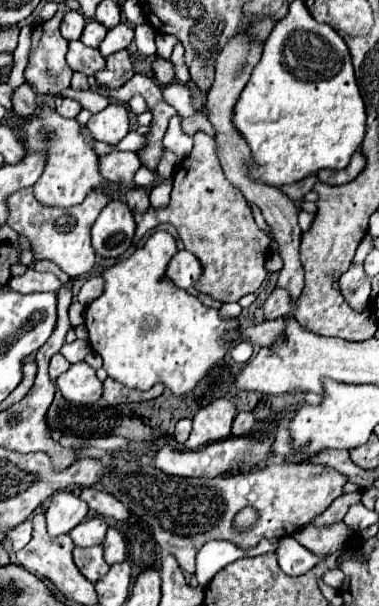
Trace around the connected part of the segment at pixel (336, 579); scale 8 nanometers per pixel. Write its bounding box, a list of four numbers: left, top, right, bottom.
[322,569,344,590]

